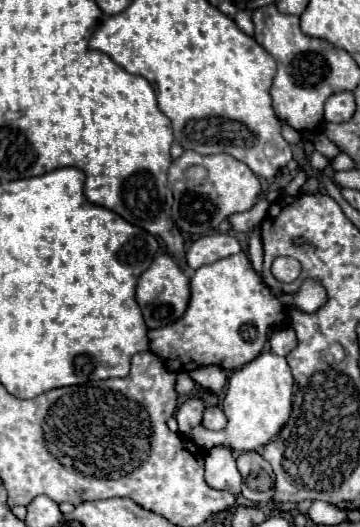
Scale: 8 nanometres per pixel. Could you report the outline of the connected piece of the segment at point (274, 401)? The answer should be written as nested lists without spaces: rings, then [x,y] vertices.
[[[262,352],[246,366],[234,370],[234,374],[228,380],[222,402],[224,414],[228,418],[226,430],[211,431],[199,424],[191,430],[189,436],[198,446],[206,450],[218,444],[228,446],[236,452],[258,450],[260,446],[268,444],[274,436],[278,436],[278,432],[288,422],[292,412],[292,390],[294,390],[294,378],[286,358],[274,352]]]

